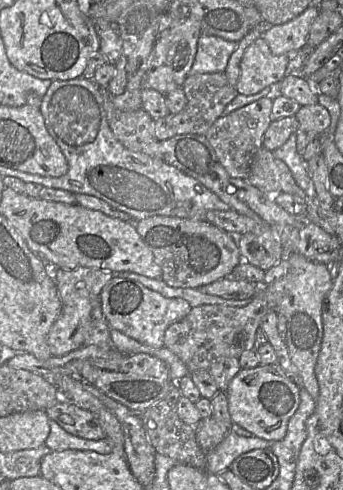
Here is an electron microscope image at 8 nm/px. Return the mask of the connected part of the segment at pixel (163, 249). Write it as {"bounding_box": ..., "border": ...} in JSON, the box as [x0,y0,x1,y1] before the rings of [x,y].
{"bounding_box":[135,216,241,288],"border":[[[152,216],[135,223],[143,241],[161,268],[161,280],[175,288],[199,288],[228,277],[240,263],[241,255],[233,236],[203,220]]]}

